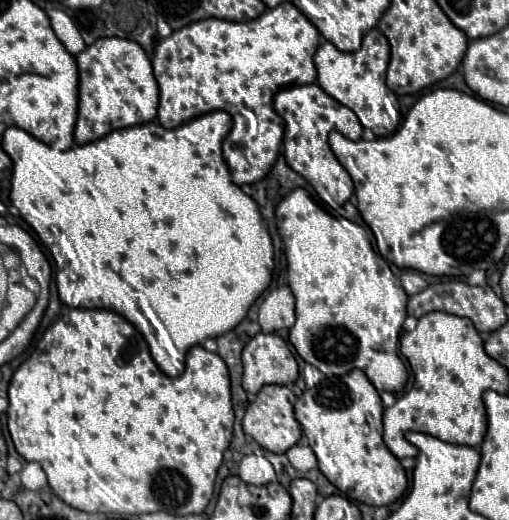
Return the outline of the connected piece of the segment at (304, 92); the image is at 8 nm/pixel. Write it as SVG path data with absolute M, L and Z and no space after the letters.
M305 84L305 86L291 86L281 90L273 98L275 112L285 120L285 160L287 164L299 172L311 186L319 198L333 209L343 206L343 202L349 200L353 194L353 182L347 176L347 170L339 164L339 160L333 156L327 136L331 130L339 130L349 140L359 140L363 126L353 110L347 106L341 106L337 100L333 100L329 94L325 94L317 84Z

